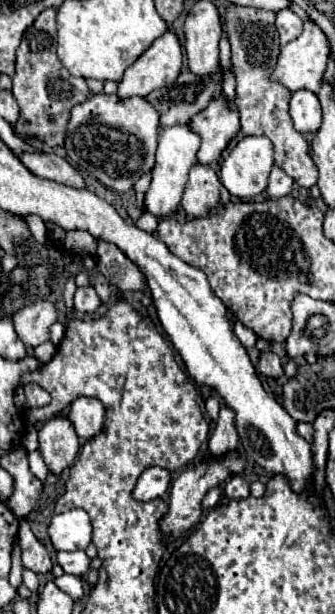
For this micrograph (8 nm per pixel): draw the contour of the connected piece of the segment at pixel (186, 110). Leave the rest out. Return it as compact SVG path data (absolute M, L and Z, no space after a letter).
M190 70L180 72L178 80L166 88L150 92L150 100L162 120L162 128L174 124L186 124L192 116L202 112L214 96L220 96L224 88L224 70L208 76L196 76Z

